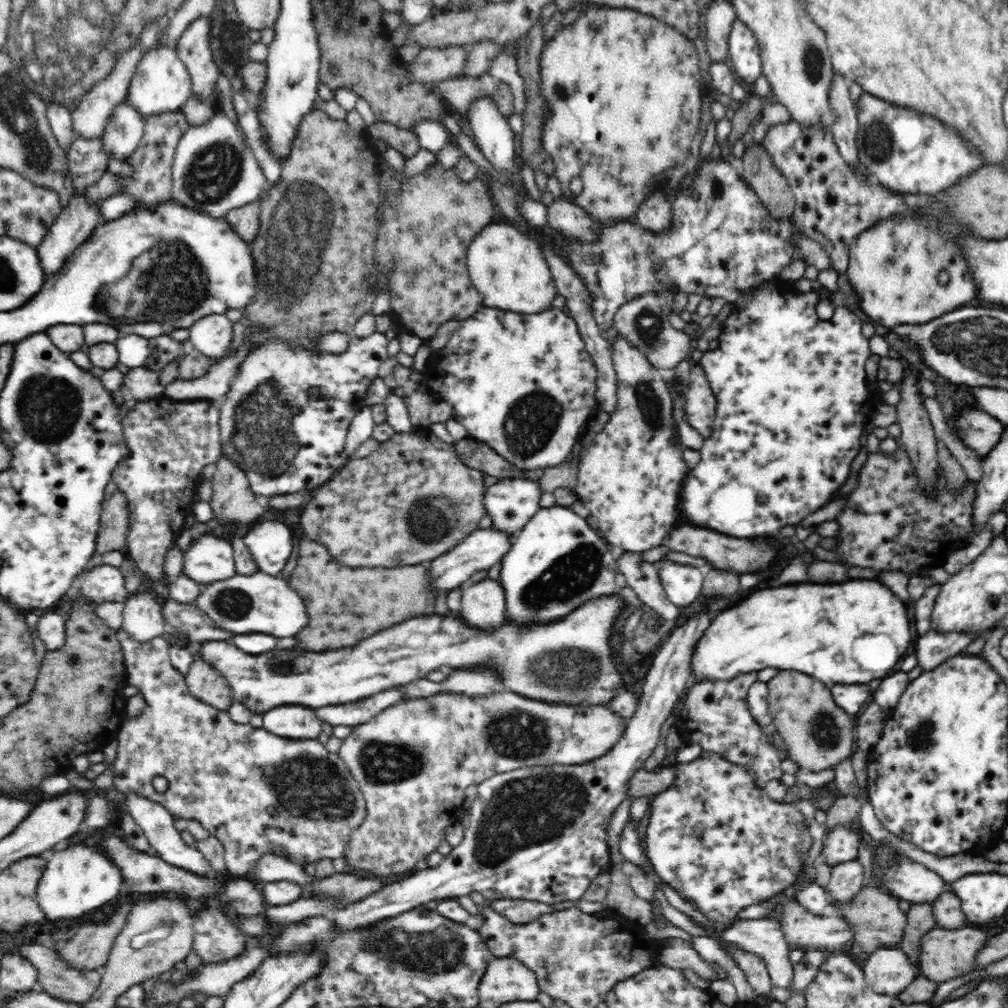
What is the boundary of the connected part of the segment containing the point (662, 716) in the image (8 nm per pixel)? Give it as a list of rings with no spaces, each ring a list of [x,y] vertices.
[[[704,612],[686,620],[684,626],[674,628],[674,632],[663,641],[655,651],[653,663],[648,668],[642,682],[642,692],[633,718],[629,719],[625,734],[608,754],[581,765],[550,765],[524,767],[510,772],[495,774],[480,782],[476,799],[469,810],[470,823],[464,830],[462,842],[445,855],[444,860],[435,868],[418,870],[408,878],[385,884],[380,891],[373,892],[362,900],[348,903],[345,907],[332,912],[334,925],[344,931],[359,931],[374,926],[383,920],[404,914],[413,907],[425,906],[431,900],[452,899],[469,895],[478,890],[488,901],[500,899],[522,899],[553,905],[564,900],[583,898],[587,886],[610,864],[608,849],[608,820],[618,805],[627,797],[627,788],[635,770],[644,763],[658,744],[662,724],[670,716],[672,708],[684,686],[691,680],[690,664],[698,636],[710,626],[710,616]]]

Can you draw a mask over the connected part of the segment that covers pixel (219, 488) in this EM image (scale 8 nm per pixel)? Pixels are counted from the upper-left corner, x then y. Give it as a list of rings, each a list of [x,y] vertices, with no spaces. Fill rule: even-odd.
[[[222,456],[213,475],[213,495],[209,500],[213,518],[221,526],[248,526],[254,520],[262,520],[264,508],[256,502],[254,491],[246,480],[246,474],[232,458]]]

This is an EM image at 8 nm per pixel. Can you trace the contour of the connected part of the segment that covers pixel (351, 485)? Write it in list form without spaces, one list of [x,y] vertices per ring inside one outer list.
[[[413,427],[408,432],[394,432],[388,440],[379,442],[376,450],[366,458],[355,458],[345,463],[331,479],[311,491],[308,502],[300,516],[300,528],[309,539],[323,543],[339,563],[347,567],[401,567],[410,565],[427,564],[441,554],[447,553],[454,548],[462,538],[466,538],[471,532],[478,529],[480,518],[486,514],[483,505],[483,496],[487,490],[484,486],[483,472],[470,468],[462,463],[454,447],[436,437],[432,432],[425,431],[420,427]]]

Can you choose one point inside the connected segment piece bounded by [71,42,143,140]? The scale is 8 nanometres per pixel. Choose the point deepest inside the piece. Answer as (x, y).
(89, 119)

